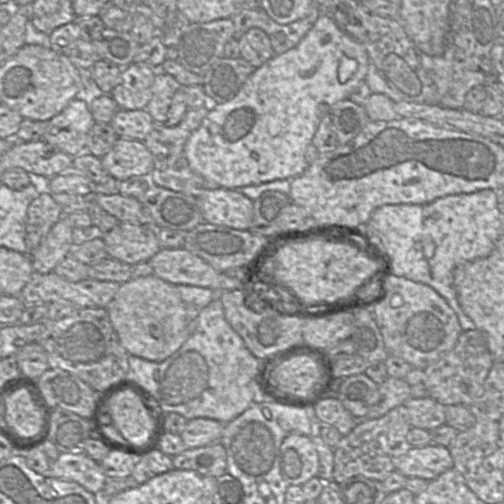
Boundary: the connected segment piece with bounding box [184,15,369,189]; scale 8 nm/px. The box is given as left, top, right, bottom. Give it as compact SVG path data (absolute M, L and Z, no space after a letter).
M327 15L318 17L312 29L302 38L302 40L292 49L285 53L276 55L266 61L261 67L247 78L236 96L223 104L218 104L203 119L201 125L192 133L184 146L184 153L190 168L202 176L210 186L217 186L226 189L238 189L249 185L259 185L278 179L292 180L300 176L307 168L305 159L307 147L312 144L312 139L319 127L322 116L327 113L329 107L336 102L348 99L349 95L361 83L365 82L368 71L369 56L365 47L342 30L337 22Z

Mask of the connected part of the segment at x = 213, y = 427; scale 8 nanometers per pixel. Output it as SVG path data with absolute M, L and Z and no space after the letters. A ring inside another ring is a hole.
M196 418L189 420L180 436L186 449L210 446L220 443L225 425L214 419Z

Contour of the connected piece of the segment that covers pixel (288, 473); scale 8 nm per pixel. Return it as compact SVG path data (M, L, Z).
M290 433L280 447L280 467L283 479L290 485L303 485L317 476L319 456L310 436Z

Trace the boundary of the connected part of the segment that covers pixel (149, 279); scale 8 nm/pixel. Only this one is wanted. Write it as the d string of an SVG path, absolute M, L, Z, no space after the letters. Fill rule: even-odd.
M153 274L122 283L106 308L107 319L129 355L162 362L173 355L189 338L186 304L181 299L176 285Z

